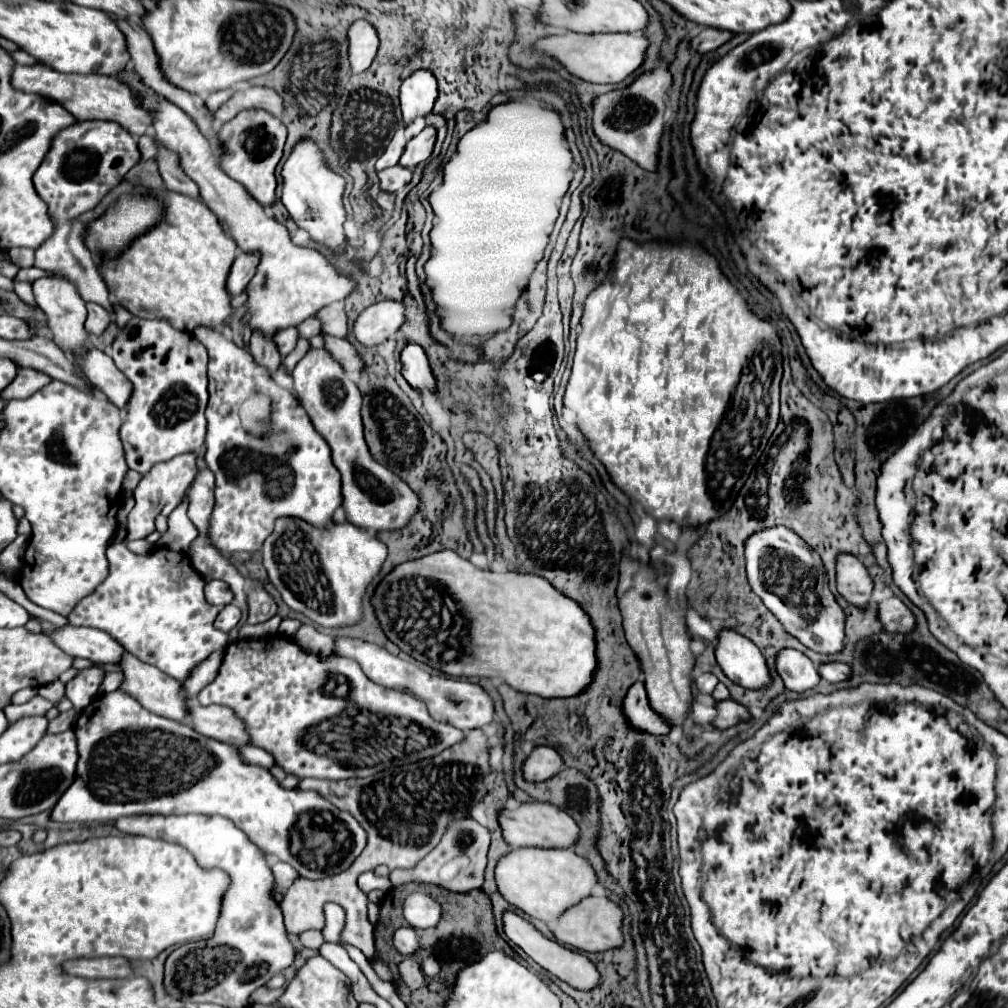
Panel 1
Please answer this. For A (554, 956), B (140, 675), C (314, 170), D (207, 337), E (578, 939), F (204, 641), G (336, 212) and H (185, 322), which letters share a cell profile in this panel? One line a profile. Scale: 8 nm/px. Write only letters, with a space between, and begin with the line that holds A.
A
B
C G
D
E
F
H

